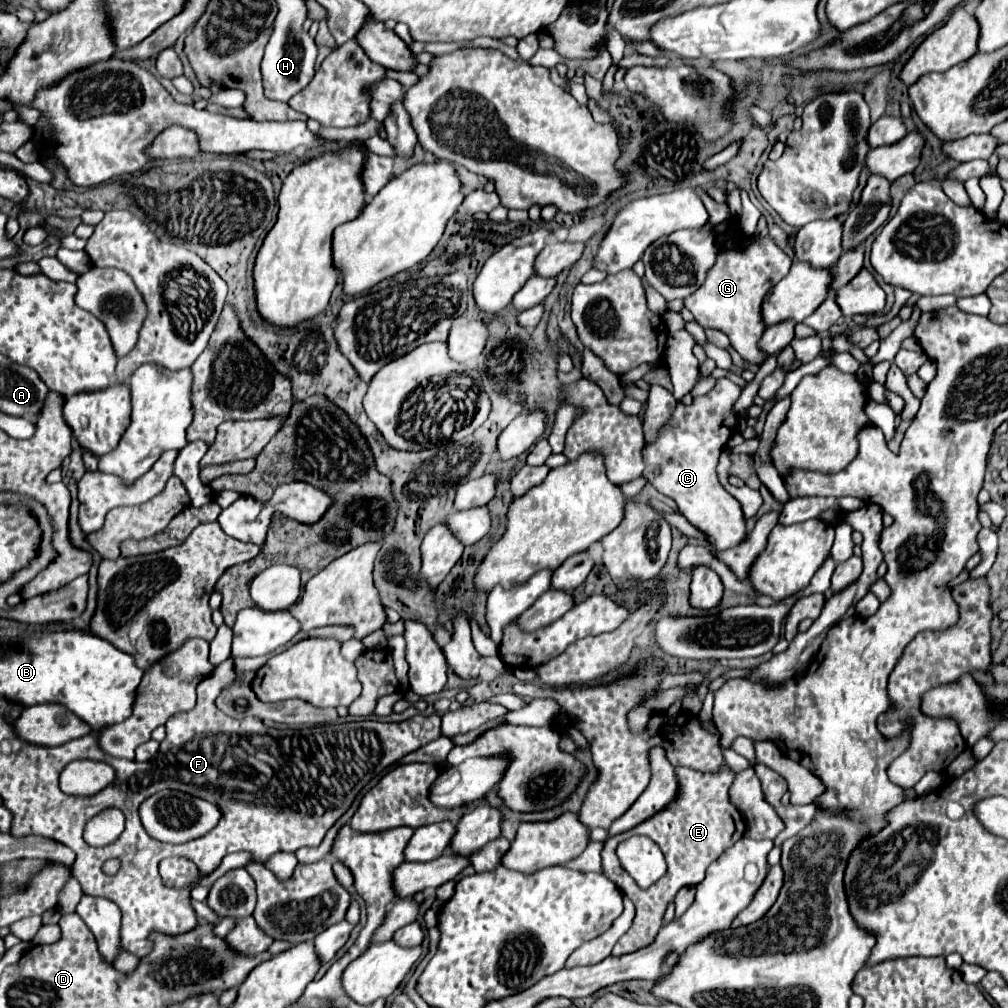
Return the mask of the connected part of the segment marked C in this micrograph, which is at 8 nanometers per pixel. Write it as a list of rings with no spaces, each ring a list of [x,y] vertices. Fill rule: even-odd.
[[[718,378],[716,386],[706,394],[694,398],[690,406],[678,402],[670,420],[658,430],[656,442],[646,444],[644,456],[644,478],[664,496],[672,498],[678,512],[684,514],[696,528],[708,534],[710,542],[718,550],[732,548],[746,536],[744,512],[740,502],[728,494],[716,476],[716,462],[720,450],[732,438],[738,426],[738,414],[734,402],[738,400],[742,388],[728,378]]]

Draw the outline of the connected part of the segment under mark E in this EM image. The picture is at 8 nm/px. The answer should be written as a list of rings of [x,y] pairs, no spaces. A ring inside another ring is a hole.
[[[722,764],[716,772],[700,772],[700,770],[692,770],[686,766],[678,766],[674,770],[676,778],[678,778],[676,798],[664,810],[654,814],[652,818],[640,822],[638,826],[634,826],[632,830],[628,830],[624,834],[610,836],[610,840],[604,842],[604,852],[602,852],[604,874],[636,906],[636,918],[634,918],[630,930],[616,942],[612,956],[636,952],[636,950],[652,944],[658,930],[662,928],[664,910],[666,910],[668,902],[674,900],[676,892],[684,886],[700,884],[706,876],[706,868],[714,860],[718,860],[730,846],[734,846],[734,834],[736,834],[736,838],[744,836],[746,826],[738,814],[736,814],[736,822],[734,822],[734,804],[730,802],[730,786],[736,778],[736,772],[728,764]],[[636,834],[644,834],[644,836],[652,838],[660,846],[662,854],[666,856],[666,864],[668,864],[666,874],[658,882],[654,882],[654,886],[650,886],[648,890],[642,890],[634,882],[634,878],[630,878],[630,874],[622,868],[622,864],[616,856],[618,844]]]

